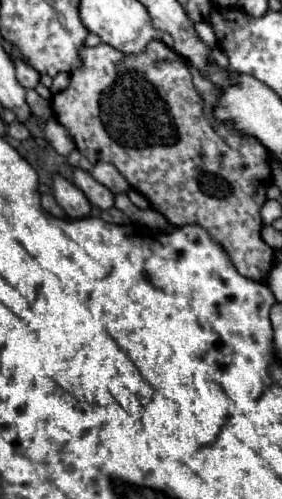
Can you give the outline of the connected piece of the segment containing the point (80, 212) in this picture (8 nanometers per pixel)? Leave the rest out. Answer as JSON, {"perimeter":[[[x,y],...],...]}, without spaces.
{"perimeter":[[[59,174],[53,178],[53,196],[69,218],[85,218],[91,212],[91,204],[87,202],[85,194]]]}

